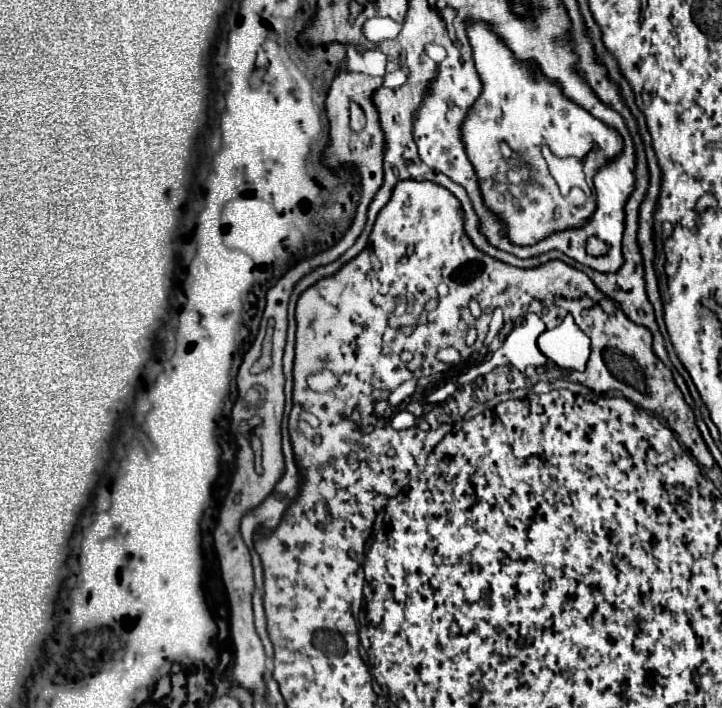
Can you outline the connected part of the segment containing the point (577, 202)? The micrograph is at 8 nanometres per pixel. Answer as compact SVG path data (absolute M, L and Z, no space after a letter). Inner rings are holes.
M470 21L466 31L476 71L482 81L482 93L462 121L460 133L468 159L478 175L484 205L500 215L500 223L504 223L508 239L516 245L532 245L556 231L584 227L596 211L594 197L586 197L582 191L572 191L562 197L556 181L548 179L548 167L540 147L548 143L552 135L556 135L556 139L560 139L560 135L572 135L572 139L584 139L584 143L588 143L588 151L596 145L606 149L606 159L612 161L620 155L624 139L620 139L620 133L614 127L600 123L600 119L572 103L572 99L568 99L536 65L530 61L518 61L488 23ZM500 141L506 141L514 151L520 151L522 157L526 157L526 163L520 163L518 159L502 159L502 155L498 155ZM556 209L560 217L552 219Z

